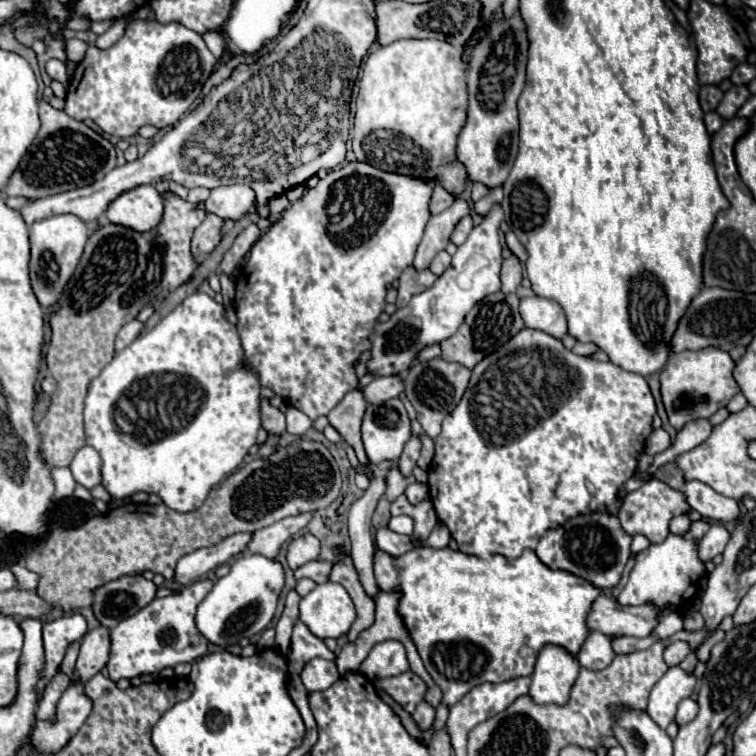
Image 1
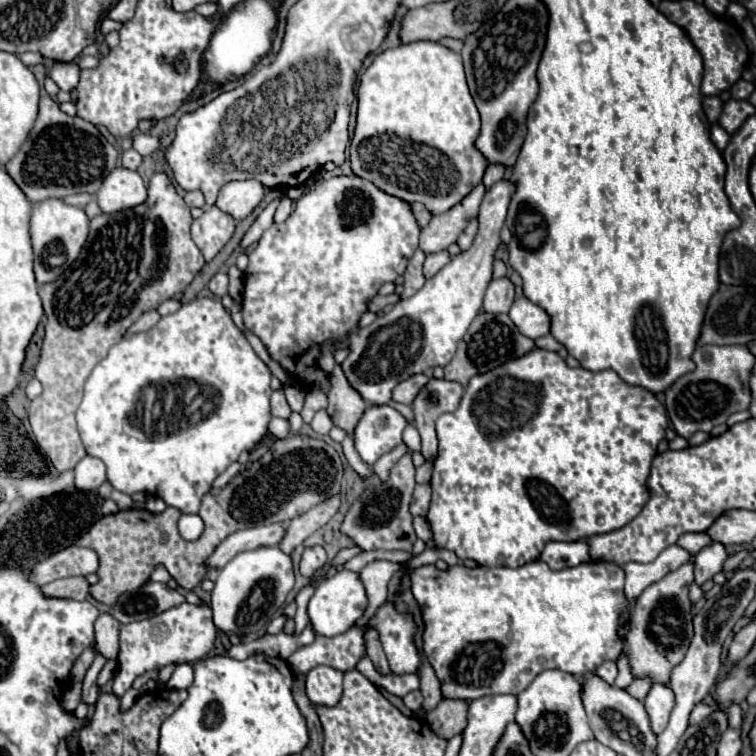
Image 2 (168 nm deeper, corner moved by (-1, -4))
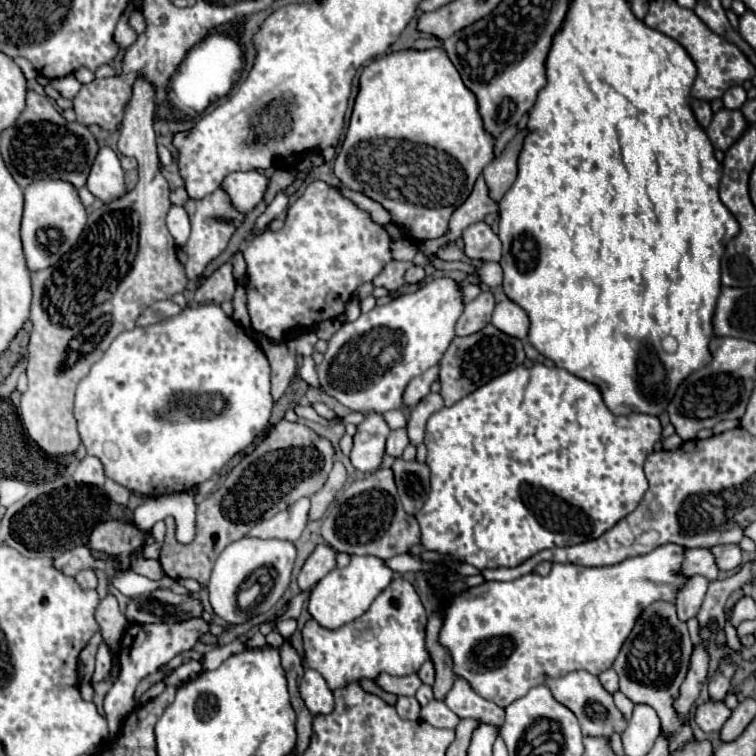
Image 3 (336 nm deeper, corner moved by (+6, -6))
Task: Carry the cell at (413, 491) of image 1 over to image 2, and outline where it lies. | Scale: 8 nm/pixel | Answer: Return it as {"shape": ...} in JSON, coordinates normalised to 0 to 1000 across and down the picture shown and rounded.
{"shape":[[[552,640],[549,651],[546,651],[546,661],[544,661],[544,680],[546,683],[562,683],[567,675],[567,664],[570,664],[570,646],[567,640]]]}

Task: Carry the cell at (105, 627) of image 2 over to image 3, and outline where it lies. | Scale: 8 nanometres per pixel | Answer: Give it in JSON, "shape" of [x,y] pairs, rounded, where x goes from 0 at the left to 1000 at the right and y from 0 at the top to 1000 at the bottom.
{"shape":[[[140,786],[140,788],[132,794],[130,807],[127,807],[127,820],[130,820],[130,825],[132,825],[138,849],[140,849],[151,862],[156,862],[159,844],[161,844],[164,833],[169,831],[169,820],[167,820],[164,810],[159,807],[156,794],[153,794],[151,786]]]}

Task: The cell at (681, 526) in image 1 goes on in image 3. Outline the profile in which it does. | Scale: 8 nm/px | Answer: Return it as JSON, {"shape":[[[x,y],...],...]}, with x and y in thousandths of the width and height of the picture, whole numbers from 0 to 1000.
{"shape":[[[963,720],[963,722],[944,722],[939,728],[944,730],[950,751],[955,757],[966,757],[966,754],[971,754],[971,751],[976,751],[981,746],[981,728],[976,722]]]}

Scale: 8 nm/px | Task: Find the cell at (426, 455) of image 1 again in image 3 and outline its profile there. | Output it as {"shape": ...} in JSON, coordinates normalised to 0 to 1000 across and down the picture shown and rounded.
{"shape":[[[513,542],[513,545],[508,545],[505,550],[508,550],[511,561],[513,561],[519,569],[532,566],[532,563],[534,563],[534,558],[537,558],[537,550],[534,550],[534,545],[532,545],[532,542]]]}

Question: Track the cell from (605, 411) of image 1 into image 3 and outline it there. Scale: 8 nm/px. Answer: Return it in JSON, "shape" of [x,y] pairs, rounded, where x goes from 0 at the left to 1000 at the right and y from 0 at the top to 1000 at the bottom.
{"shape":[[[709,481],[704,487],[683,484],[680,489],[653,500],[643,511],[619,521],[601,537],[585,540],[582,545],[571,548],[566,561],[569,561],[569,569],[563,569],[561,587],[566,590],[563,614],[571,622],[569,656],[561,664],[561,669],[556,672],[556,677],[550,680],[550,688],[558,701],[558,720],[566,728],[577,728],[582,733],[598,733],[601,738],[619,743],[635,754],[640,754],[640,751],[680,751],[722,725],[770,720],[775,714],[786,714],[786,712],[796,709],[802,701],[807,701],[817,688],[831,683],[847,667],[852,651],[857,648],[857,635],[852,630],[849,616],[852,616],[854,603],[865,595],[865,585],[873,582],[873,577],[876,577],[876,563],[868,550],[854,550],[854,548],[812,550],[796,532],[796,521],[786,508],[754,495],[751,489],[725,487],[720,481]]]}

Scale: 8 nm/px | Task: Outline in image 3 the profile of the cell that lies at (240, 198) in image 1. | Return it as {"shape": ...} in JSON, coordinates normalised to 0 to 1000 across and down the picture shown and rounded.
{"shape":[[[341,225],[307,228],[294,241],[294,249],[307,262],[310,275],[315,275],[323,283],[331,280],[349,262],[352,246],[354,246],[354,235]]]}

